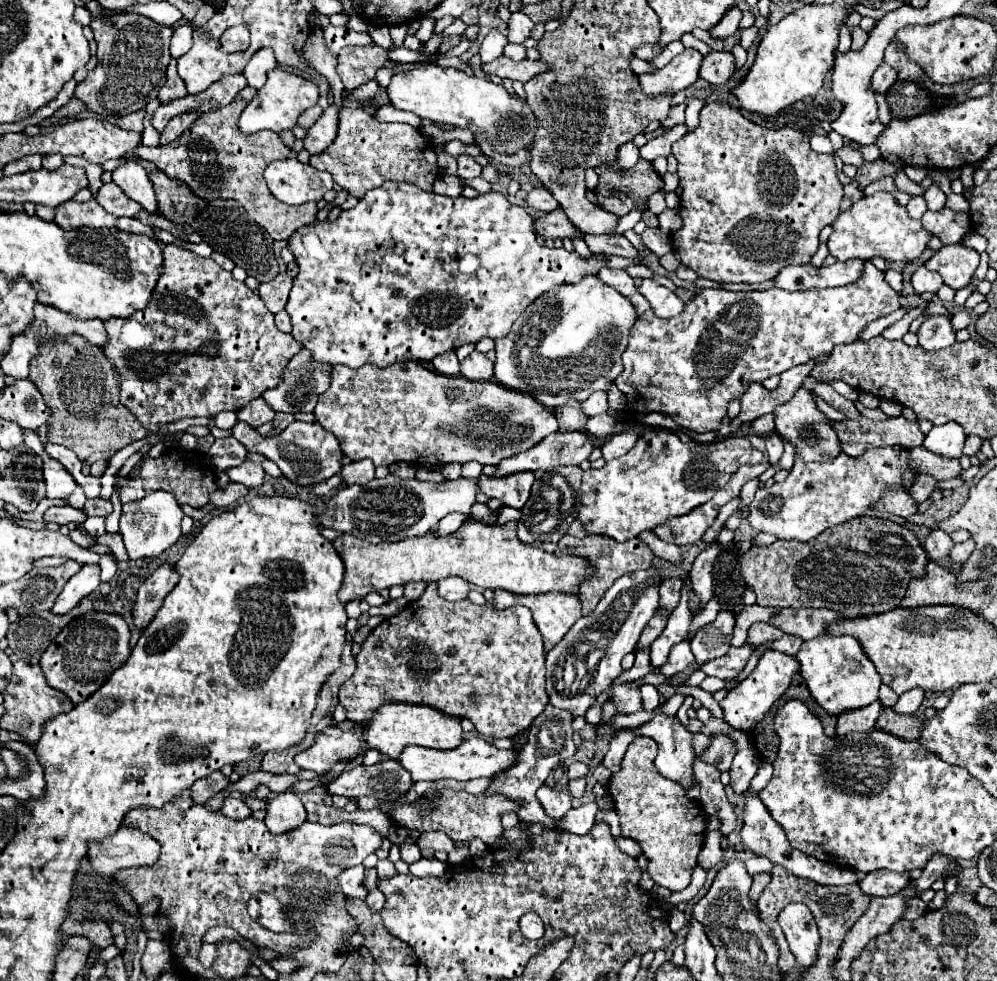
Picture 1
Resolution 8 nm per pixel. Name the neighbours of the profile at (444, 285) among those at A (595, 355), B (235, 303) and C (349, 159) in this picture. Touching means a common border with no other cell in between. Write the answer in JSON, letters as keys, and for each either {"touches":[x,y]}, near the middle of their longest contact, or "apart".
{"A":{"touches":[538,297]},"B":{"touches":[296,339]},"C":{"touches":[397,180]}}

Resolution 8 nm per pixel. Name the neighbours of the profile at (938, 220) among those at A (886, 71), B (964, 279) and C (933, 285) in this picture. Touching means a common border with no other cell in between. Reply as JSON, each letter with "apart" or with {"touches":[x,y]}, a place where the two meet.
{"A":"apart","B":{"touches":[952,243]},"C":"apart"}

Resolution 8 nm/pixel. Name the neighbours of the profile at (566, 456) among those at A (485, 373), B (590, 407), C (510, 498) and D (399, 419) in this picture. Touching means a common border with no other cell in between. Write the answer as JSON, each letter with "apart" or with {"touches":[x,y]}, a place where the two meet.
{"A":"apart","B":"apart","C":{"touches":[511,473]},"D":{"touches":[529,448]}}

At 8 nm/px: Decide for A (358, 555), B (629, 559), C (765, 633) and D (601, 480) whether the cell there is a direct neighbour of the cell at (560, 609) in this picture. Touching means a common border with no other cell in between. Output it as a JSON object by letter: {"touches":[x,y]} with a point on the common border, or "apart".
{"A":{"touches":[534,593]},"B":{"touches":[581,603]},"C":"apart","D":"apart"}

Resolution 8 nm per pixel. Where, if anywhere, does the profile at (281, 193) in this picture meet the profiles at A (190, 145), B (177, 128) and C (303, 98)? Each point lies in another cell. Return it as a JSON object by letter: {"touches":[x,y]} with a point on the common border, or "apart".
{"A":{"touches":[273,195]},"B":"apart","C":"apart"}

